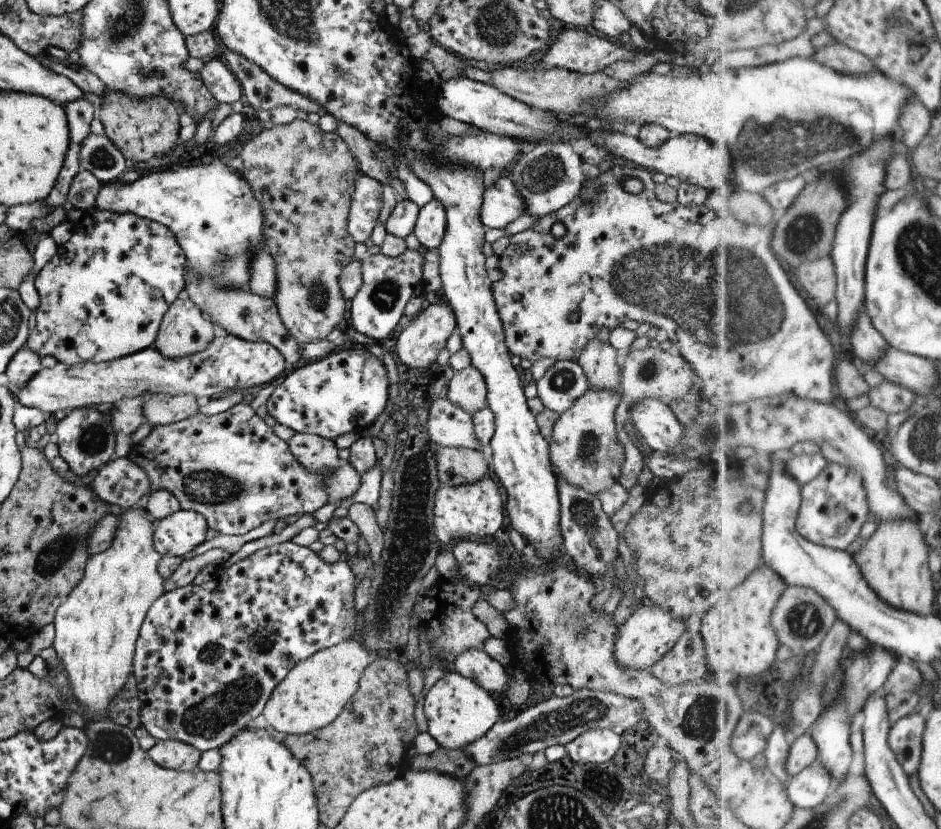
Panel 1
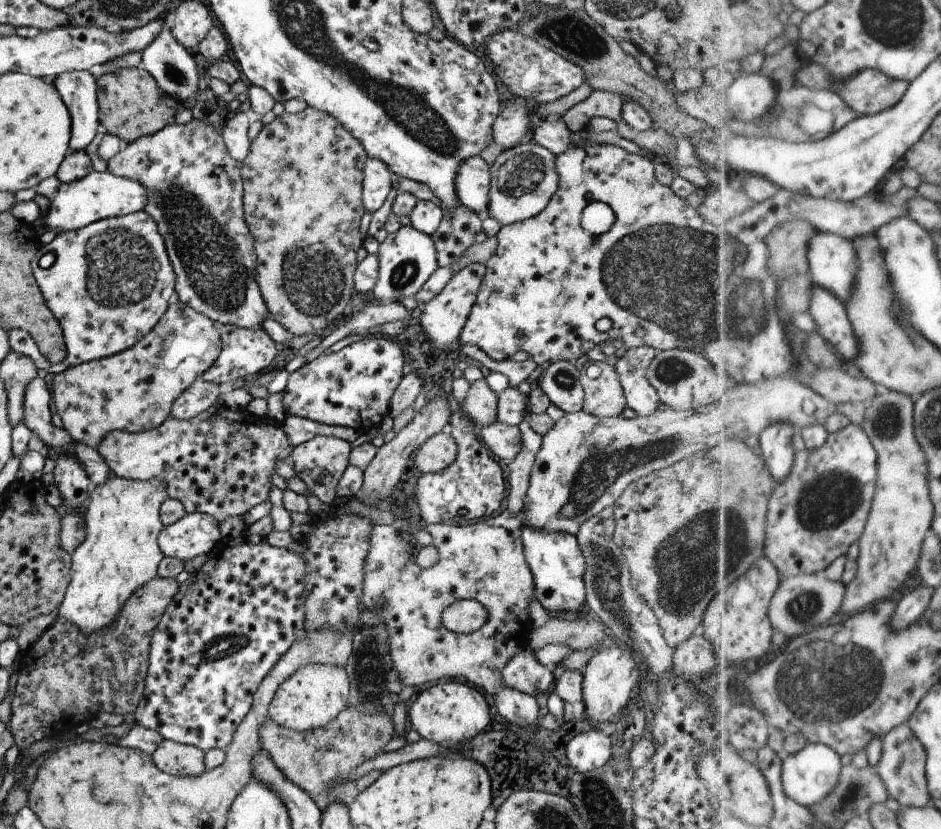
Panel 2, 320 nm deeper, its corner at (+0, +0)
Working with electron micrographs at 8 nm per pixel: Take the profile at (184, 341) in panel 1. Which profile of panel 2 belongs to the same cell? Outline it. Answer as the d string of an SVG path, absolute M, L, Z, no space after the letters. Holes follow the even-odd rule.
M174 298L153 329L128 350L54 374L50 391L56 414L63 423L62 429L69 434L73 442L96 450L105 434L113 430L139 433L159 427L169 417L173 400L203 375L220 351L221 342L213 322Z

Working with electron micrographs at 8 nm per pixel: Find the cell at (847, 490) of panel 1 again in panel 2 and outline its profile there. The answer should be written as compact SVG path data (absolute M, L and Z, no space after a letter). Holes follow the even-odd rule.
M850 423L846 427L843 427L834 433L830 433L827 442L821 448L815 450L805 448L802 451L796 451L794 465L789 476L783 482L776 485L773 496L770 498L768 529L766 530L768 537L765 538L765 556L774 562L775 566L781 571L781 574L783 574L783 578L788 579L789 577L802 574L822 573L825 568L831 566L839 556L847 554L851 544L855 544L857 540L860 540L867 525L874 498L876 497L878 465L879 454L876 447L873 446L872 439L869 438L869 435L864 431L862 426L856 425L855 423Z

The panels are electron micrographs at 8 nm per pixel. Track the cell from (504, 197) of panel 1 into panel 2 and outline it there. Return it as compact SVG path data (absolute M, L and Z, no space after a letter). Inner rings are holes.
M473 156L461 162L453 184L459 203L475 214L486 215L489 182L491 182L489 168L480 156Z

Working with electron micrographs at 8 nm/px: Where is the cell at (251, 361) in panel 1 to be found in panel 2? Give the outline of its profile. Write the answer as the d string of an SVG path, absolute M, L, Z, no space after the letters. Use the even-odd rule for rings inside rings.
M231 324L219 326L217 330L221 342L221 351L215 361L201 376L205 382L219 385L229 384L238 380L237 378L253 378L265 372L267 366L275 360L278 347L273 340L262 330L261 327L249 330L247 328L237 328Z

